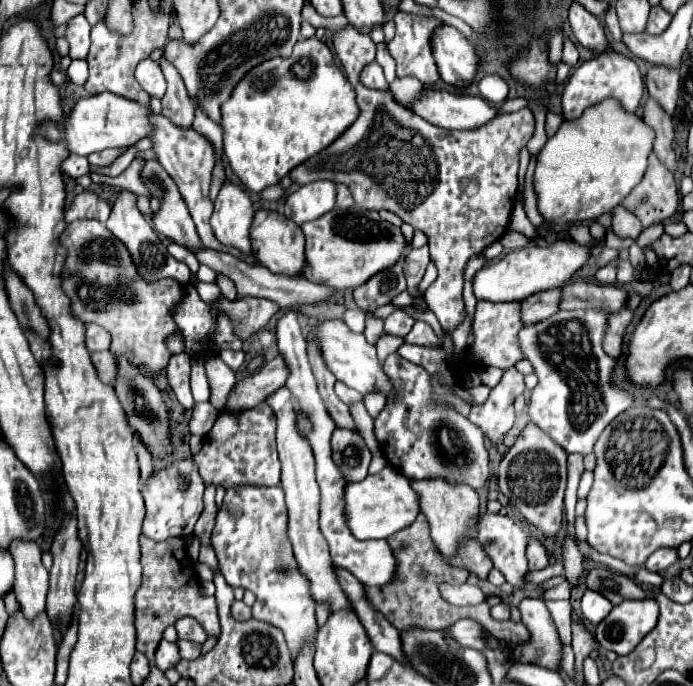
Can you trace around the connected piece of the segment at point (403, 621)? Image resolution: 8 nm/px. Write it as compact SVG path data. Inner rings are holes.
M422 513L416 517L416 521L410 527L388 537L388 543L392 545L394 555L398 559L398 573L396 575L400 575L400 579L396 579L390 585L384 585L384 587L366 587L366 591L368 591L368 599L372 601L372 605L380 613L384 613L386 619L396 629L408 629L414 625L420 625L422 629L446 629L448 625L456 623L458 619L468 617L468 619L482 623L490 633L494 633L494 637L498 637L498 639L504 637L516 645L524 643L530 637L528 629L522 623L512 623L510 619L508 621L492 619L488 603L482 603L476 607L454 607L448 601L444 601L438 585L440 583L462 585L470 577L470 571L460 569L460 567L452 567L448 561L444 561L440 557L440 553L434 549L434 543L430 539L430 527L428 527L428 521ZM424 551L430 551L430 559Z

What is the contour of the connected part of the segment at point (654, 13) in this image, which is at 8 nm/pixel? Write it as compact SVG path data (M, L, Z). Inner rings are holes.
M652 7L650 17L648 17L648 25L646 25L646 33L660 35L670 25L670 21L672 21L670 13L666 13L662 7Z

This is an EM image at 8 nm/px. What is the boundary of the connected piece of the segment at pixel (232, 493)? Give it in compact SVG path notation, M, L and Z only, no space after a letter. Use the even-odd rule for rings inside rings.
M242 485L226 489L224 503L216 513L212 529L212 547L218 557L218 569L230 587L242 587L256 595L252 617L278 627L284 633L292 661L296 653L316 639L316 615L308 579L296 569L292 543L288 541L288 509L280 487Z

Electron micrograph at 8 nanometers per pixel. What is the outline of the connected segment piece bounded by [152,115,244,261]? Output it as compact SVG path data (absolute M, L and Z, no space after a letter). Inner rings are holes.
M154 115L154 123L156 123L156 129L154 129L154 135L152 135L154 151L156 151L162 167L166 169L166 173L178 185L178 189L182 193L182 199L186 201L186 205L190 209L190 215L192 215L192 219L196 223L196 229L198 229L198 235L202 239L202 243L208 249L222 251L222 253L234 255L234 257L244 261L244 257L240 257L240 253L236 253L236 249L224 249L224 245L220 245L216 241L216 235L212 233L212 227L210 227L210 215L212 215L214 205L210 201L208 187L210 187L210 173L212 173L214 163L216 163L216 151L212 149L212 143L204 135L196 133L194 127L180 129L178 125L172 125L166 117L156 117Z

